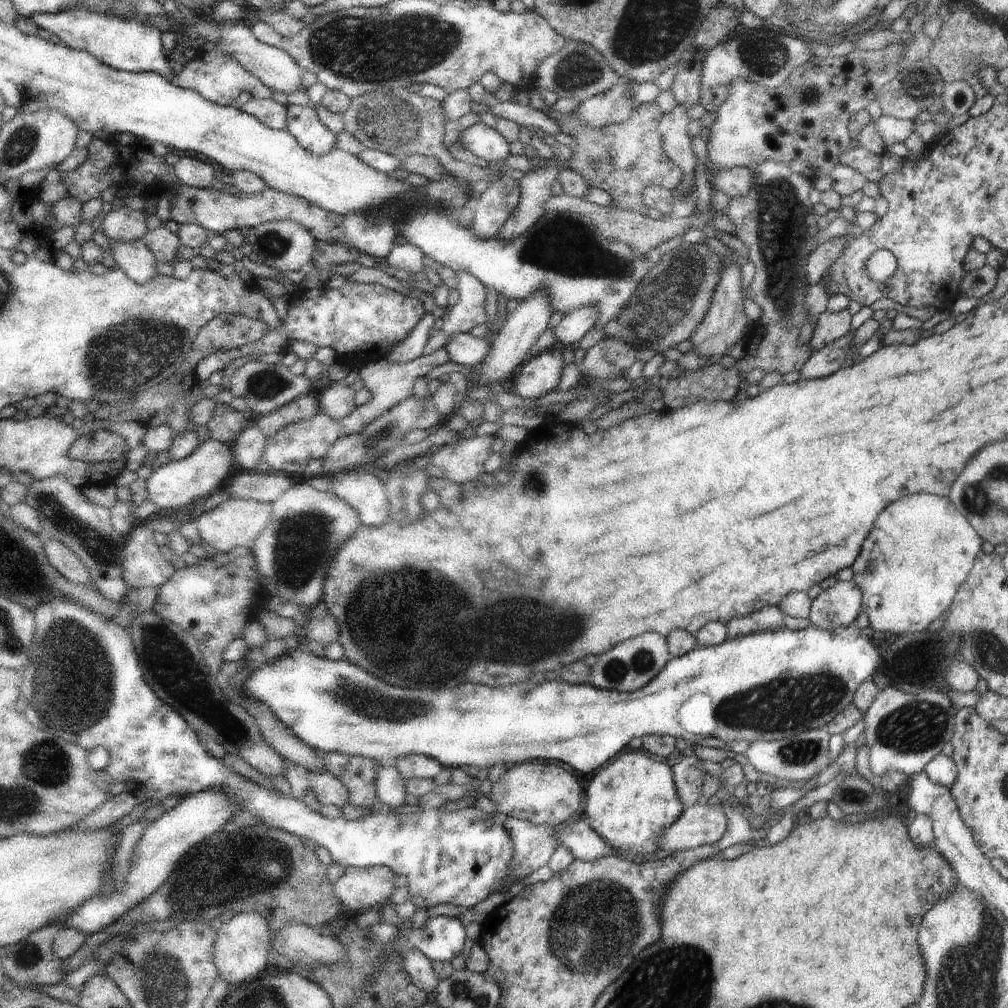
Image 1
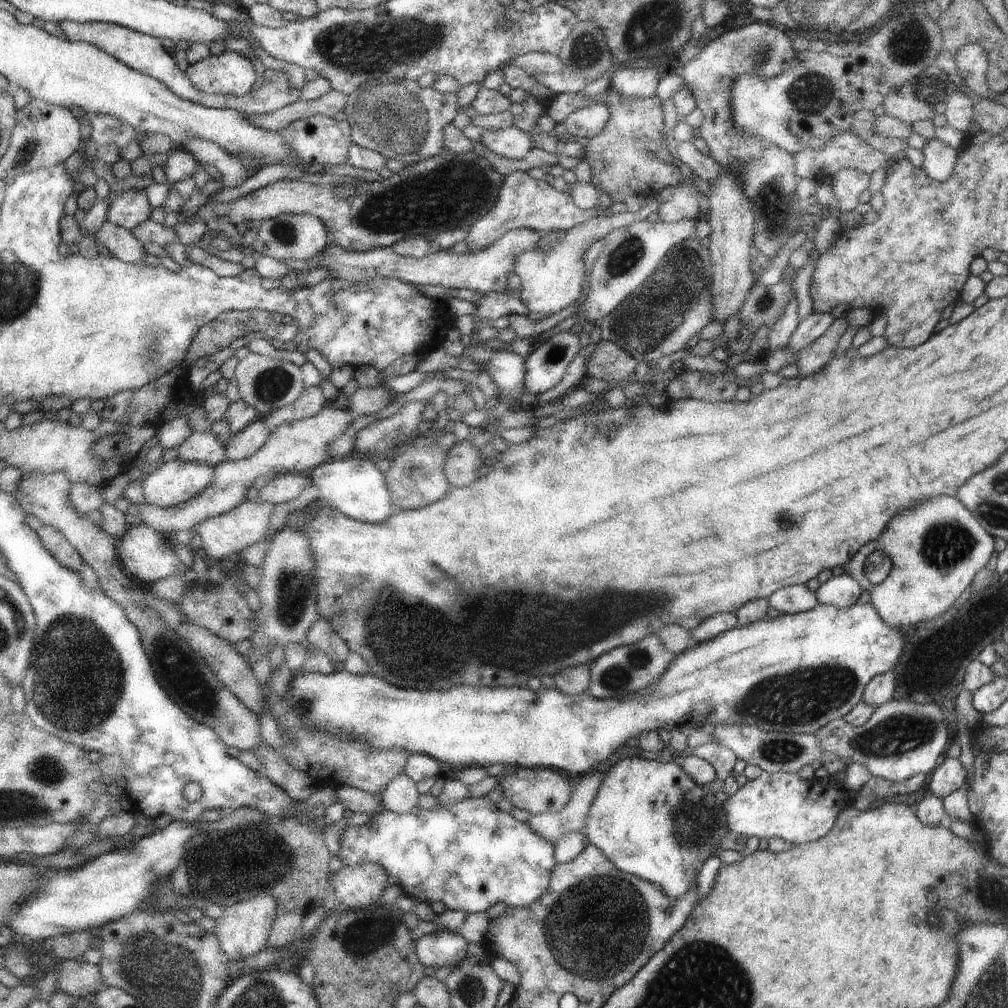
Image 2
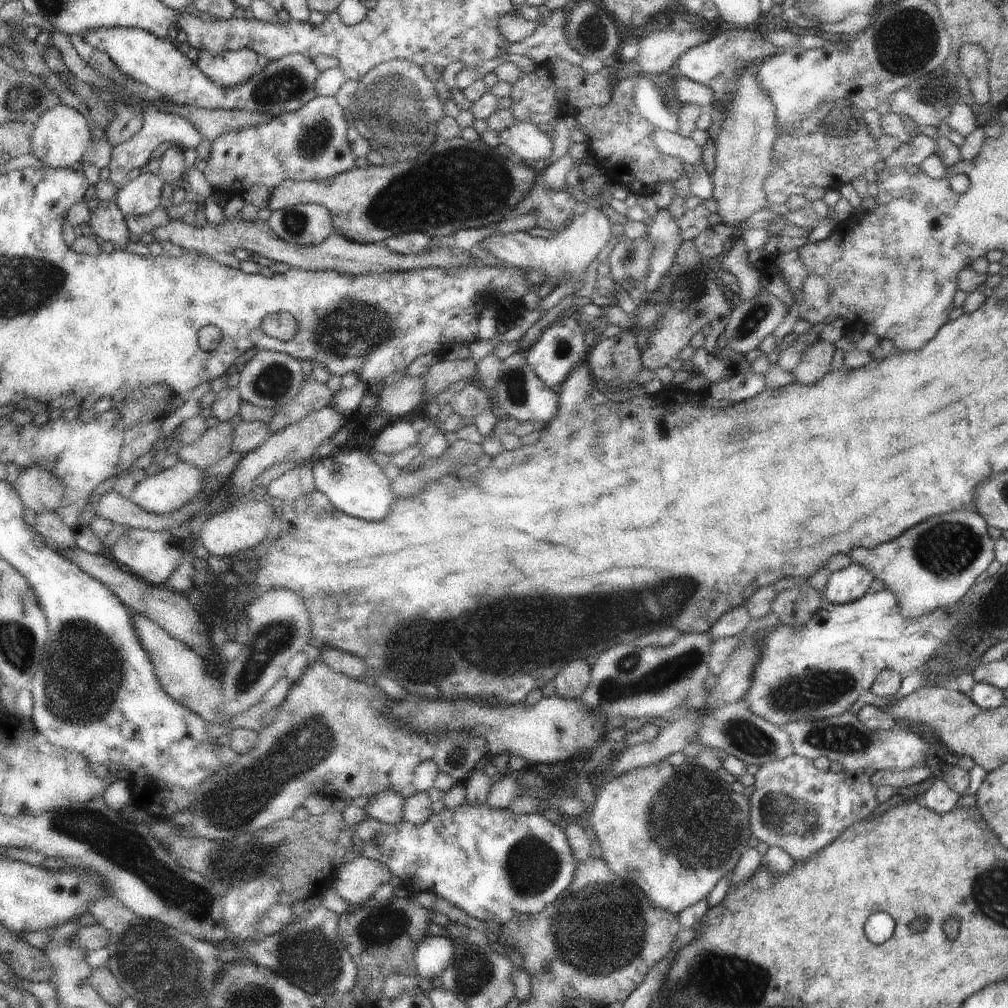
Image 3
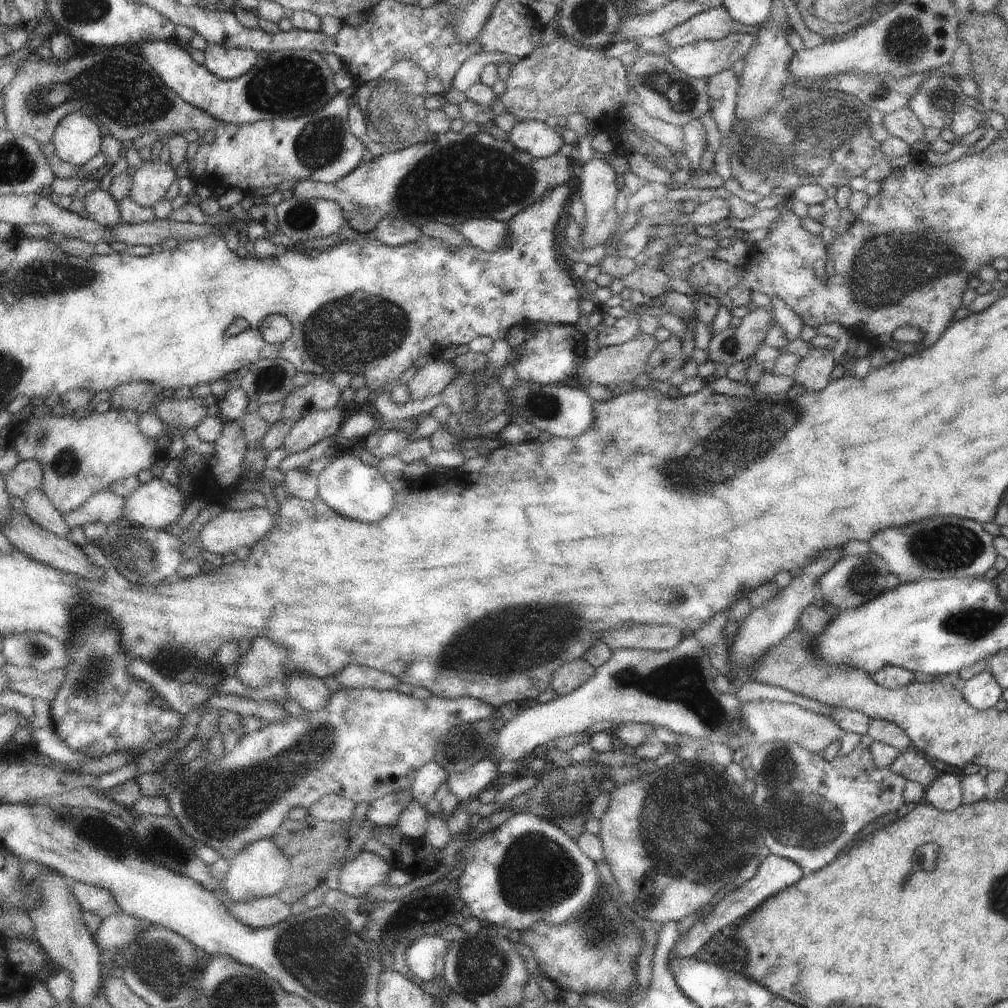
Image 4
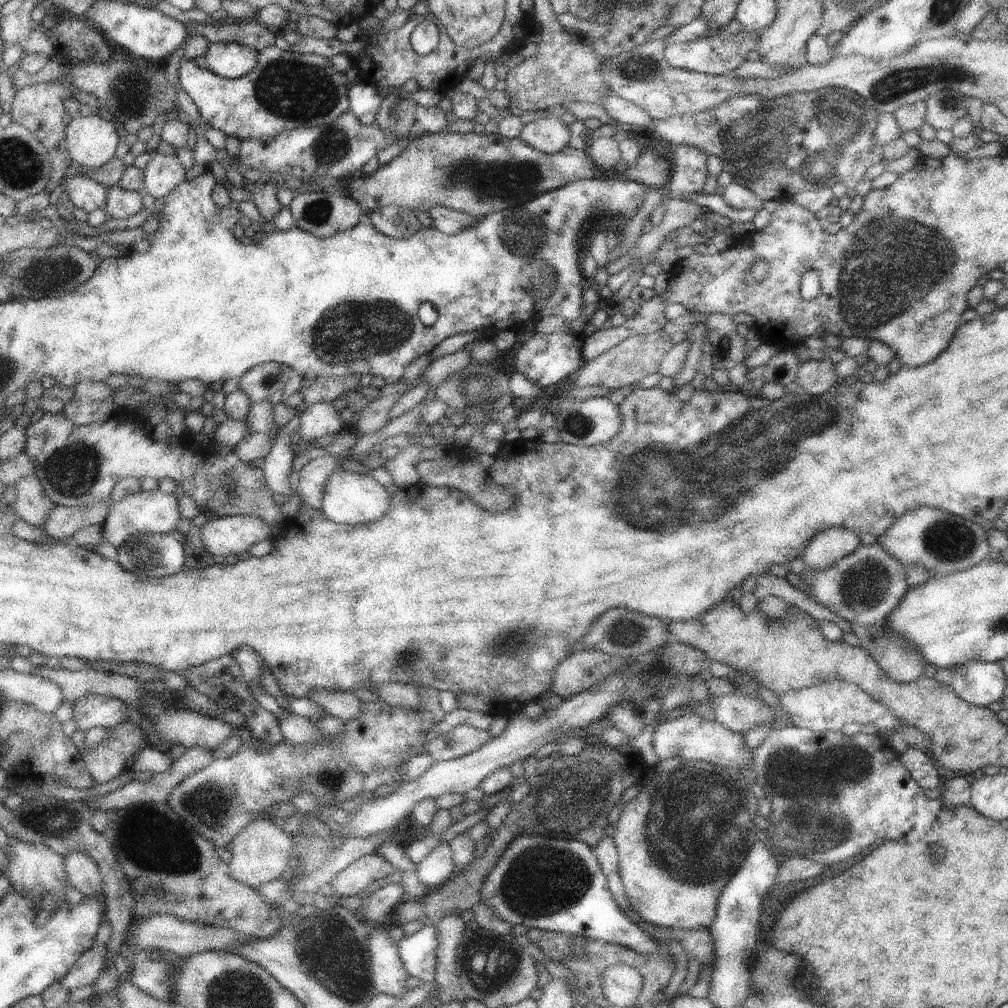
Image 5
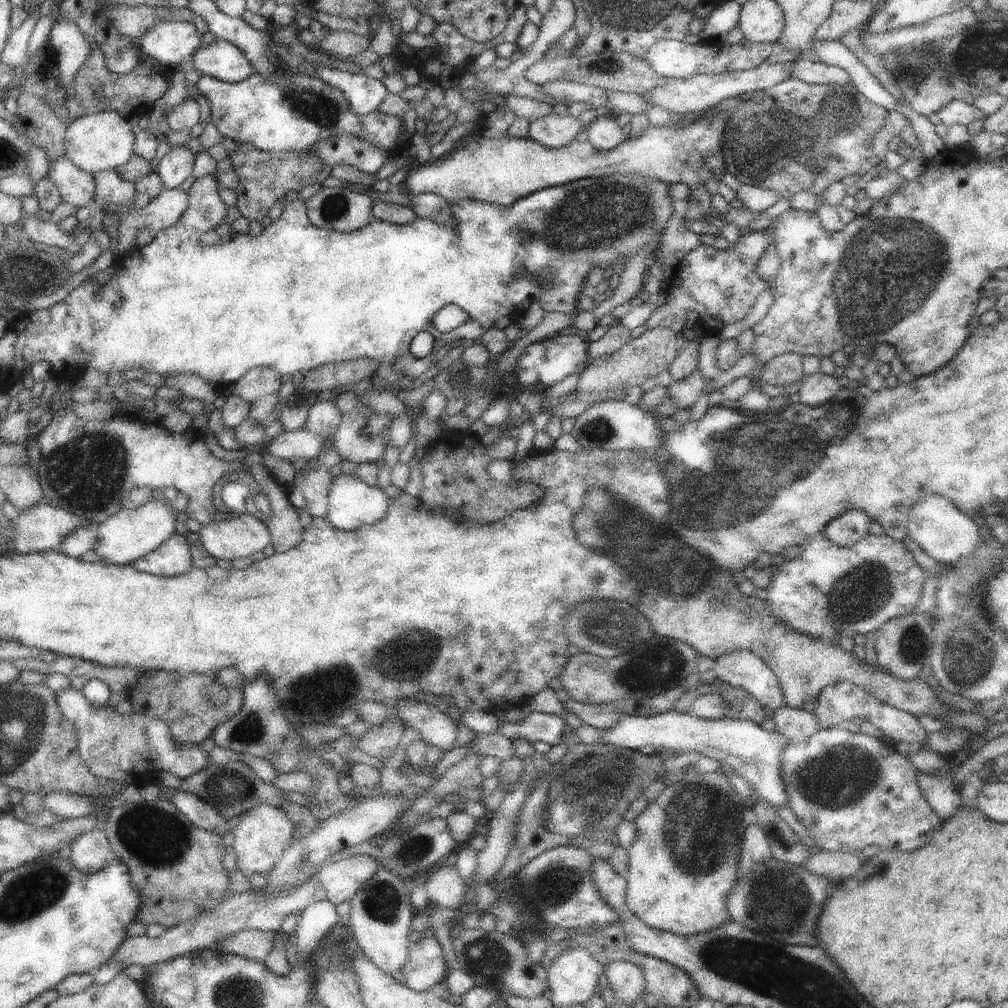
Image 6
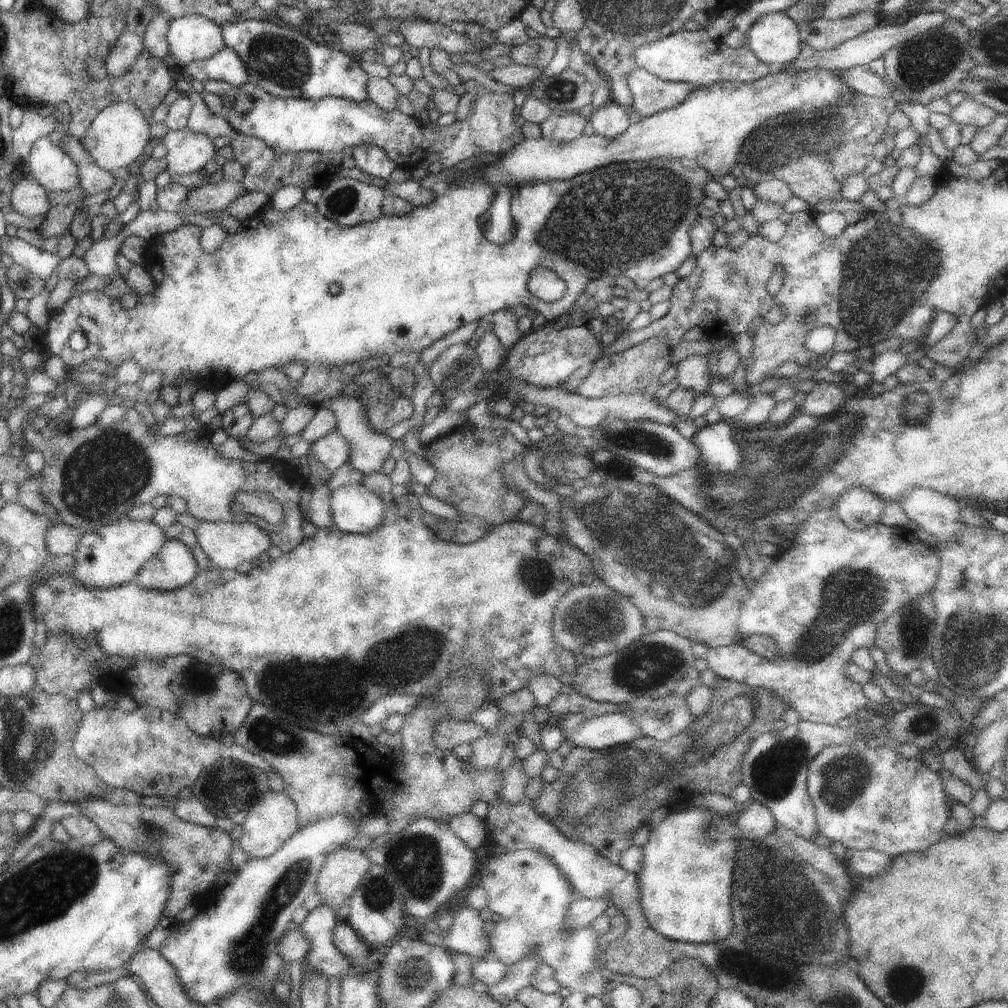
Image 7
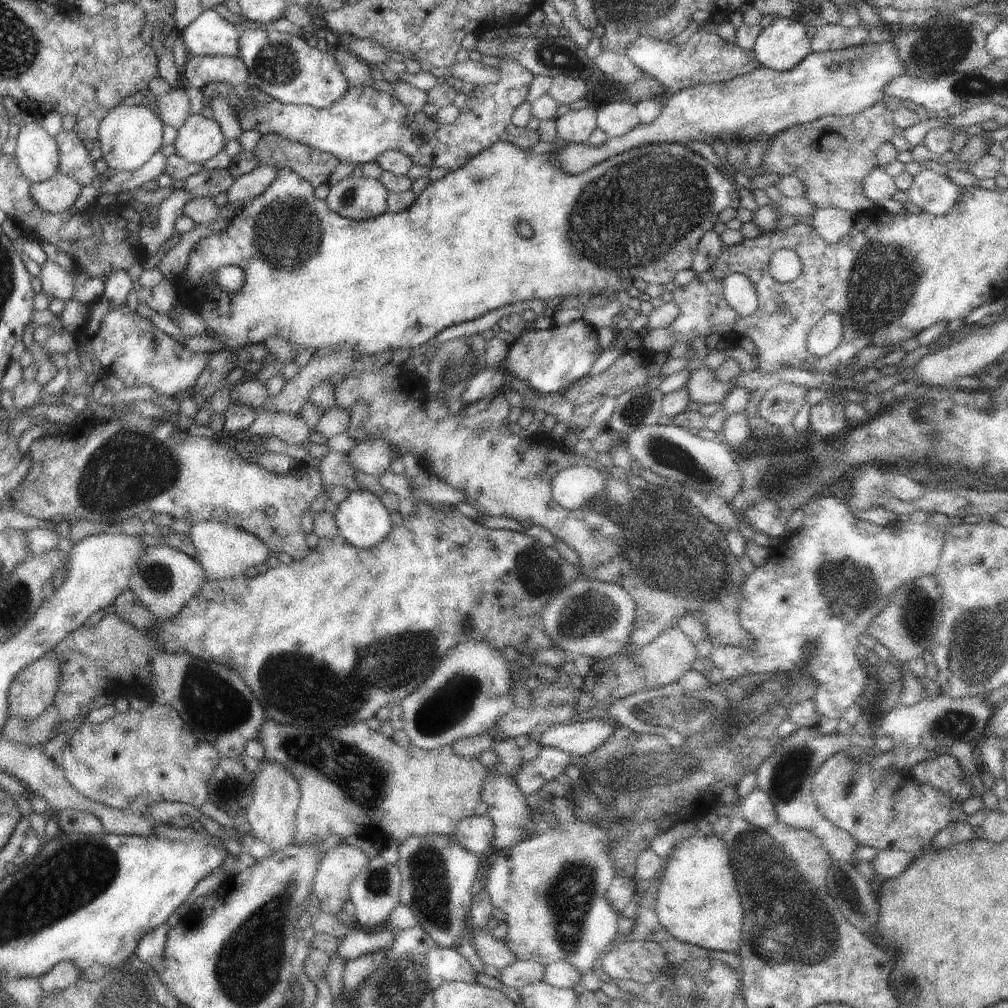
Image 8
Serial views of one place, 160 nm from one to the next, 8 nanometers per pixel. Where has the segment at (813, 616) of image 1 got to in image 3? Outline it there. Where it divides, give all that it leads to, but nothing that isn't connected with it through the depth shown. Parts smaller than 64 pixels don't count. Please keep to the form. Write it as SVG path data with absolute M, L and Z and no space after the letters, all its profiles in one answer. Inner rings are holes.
M852 562L850 566L830 574L823 599L840 605L854 602L870 591L873 580L874 576L868 568Z

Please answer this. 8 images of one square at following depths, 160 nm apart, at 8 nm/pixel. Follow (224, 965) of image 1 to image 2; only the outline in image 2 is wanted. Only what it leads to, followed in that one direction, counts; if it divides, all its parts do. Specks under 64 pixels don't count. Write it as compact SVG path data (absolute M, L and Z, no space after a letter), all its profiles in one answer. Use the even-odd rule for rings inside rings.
M260 892L257 896L241 901L239 904L224 907L222 915L215 920L214 934L218 936L221 949L230 961L244 961L244 958L258 954L268 946L268 934L262 932L266 928L262 928L260 924L266 924L266 918L274 918L276 914L276 898L270 892Z

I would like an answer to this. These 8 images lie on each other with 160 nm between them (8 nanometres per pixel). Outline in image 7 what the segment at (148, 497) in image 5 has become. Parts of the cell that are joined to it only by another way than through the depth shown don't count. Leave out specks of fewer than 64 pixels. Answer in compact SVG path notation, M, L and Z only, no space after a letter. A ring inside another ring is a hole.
M121 518L84 534L72 555L75 562L74 573L88 588L110 588L133 582L141 568L162 550L166 542L162 528L154 522Z

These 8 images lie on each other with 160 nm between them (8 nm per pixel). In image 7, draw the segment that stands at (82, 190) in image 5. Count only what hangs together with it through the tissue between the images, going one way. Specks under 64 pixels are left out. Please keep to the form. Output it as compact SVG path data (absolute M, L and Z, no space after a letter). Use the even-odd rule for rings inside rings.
M48 136L33 142L29 158L33 178L48 191L64 191L80 186L77 164Z

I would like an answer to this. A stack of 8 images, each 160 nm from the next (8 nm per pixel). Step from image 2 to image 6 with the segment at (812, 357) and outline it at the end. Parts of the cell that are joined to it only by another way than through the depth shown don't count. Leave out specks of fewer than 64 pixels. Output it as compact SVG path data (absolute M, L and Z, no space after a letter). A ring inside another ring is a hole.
M822 371L804 374L798 388L798 400L813 407L829 402L829 400L842 388L838 377L827 375Z

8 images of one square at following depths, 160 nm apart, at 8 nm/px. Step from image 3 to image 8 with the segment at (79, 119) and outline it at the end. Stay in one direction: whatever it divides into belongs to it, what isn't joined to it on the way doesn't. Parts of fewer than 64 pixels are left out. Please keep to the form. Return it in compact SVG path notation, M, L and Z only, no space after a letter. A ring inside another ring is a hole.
M123 102L110 108L108 114L101 120L99 131L100 152L104 162L108 164L107 168L114 168L115 171L135 171L140 167L144 167L154 153L161 150L162 144L162 126L165 121L162 120L161 112L158 112L151 103L139 102Z

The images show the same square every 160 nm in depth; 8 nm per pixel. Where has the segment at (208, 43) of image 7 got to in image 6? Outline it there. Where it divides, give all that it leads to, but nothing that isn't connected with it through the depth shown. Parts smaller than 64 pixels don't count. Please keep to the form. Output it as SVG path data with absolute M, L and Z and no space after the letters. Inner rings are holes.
M172 20L153 24L133 44L140 54L160 62L162 66L178 68L200 50L201 40L202 35L196 32L192 22Z

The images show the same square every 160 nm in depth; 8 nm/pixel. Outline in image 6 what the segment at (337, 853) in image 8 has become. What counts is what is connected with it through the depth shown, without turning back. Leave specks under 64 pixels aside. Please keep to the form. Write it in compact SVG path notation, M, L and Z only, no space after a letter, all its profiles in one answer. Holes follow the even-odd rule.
M351 855L322 866L318 885L326 891L327 900L337 905L357 895L382 868L378 856Z

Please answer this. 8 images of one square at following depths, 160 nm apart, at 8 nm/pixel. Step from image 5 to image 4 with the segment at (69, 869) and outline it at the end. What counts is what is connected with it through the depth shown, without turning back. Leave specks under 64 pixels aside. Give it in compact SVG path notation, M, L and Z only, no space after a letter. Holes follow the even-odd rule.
M70 881L70 888L81 909L101 919L111 916L119 908L112 894L104 888L75 881Z

